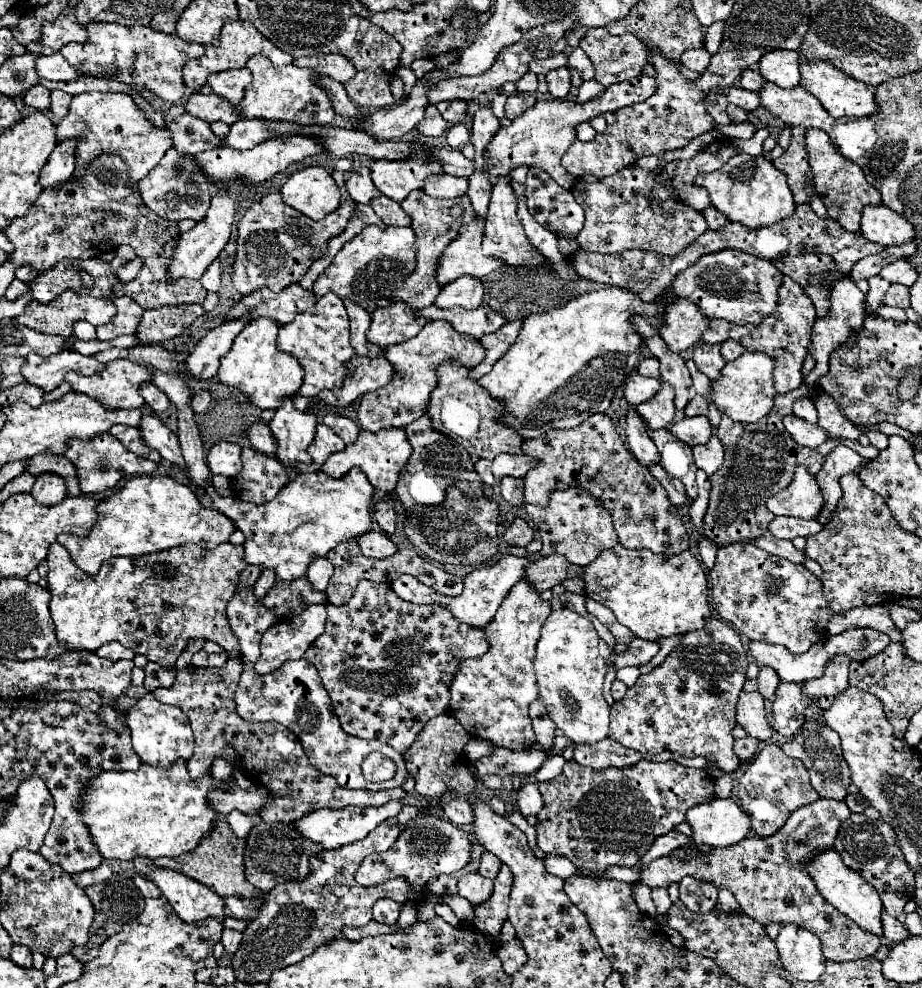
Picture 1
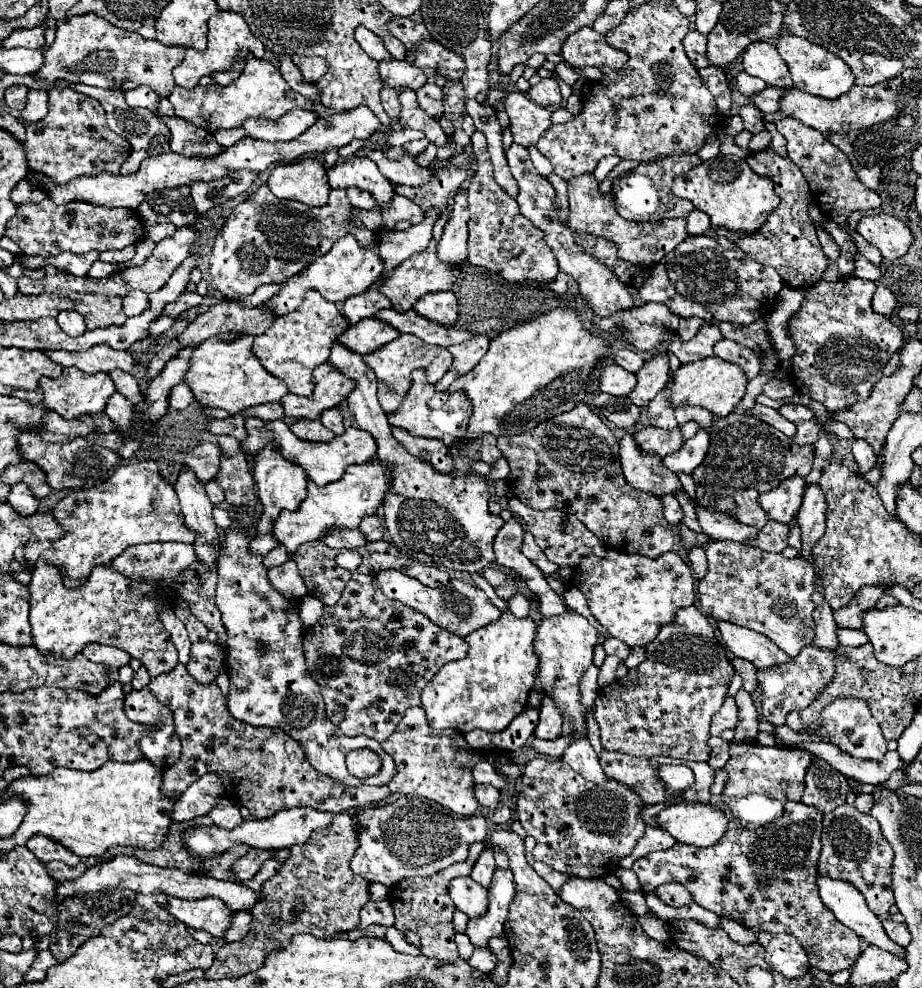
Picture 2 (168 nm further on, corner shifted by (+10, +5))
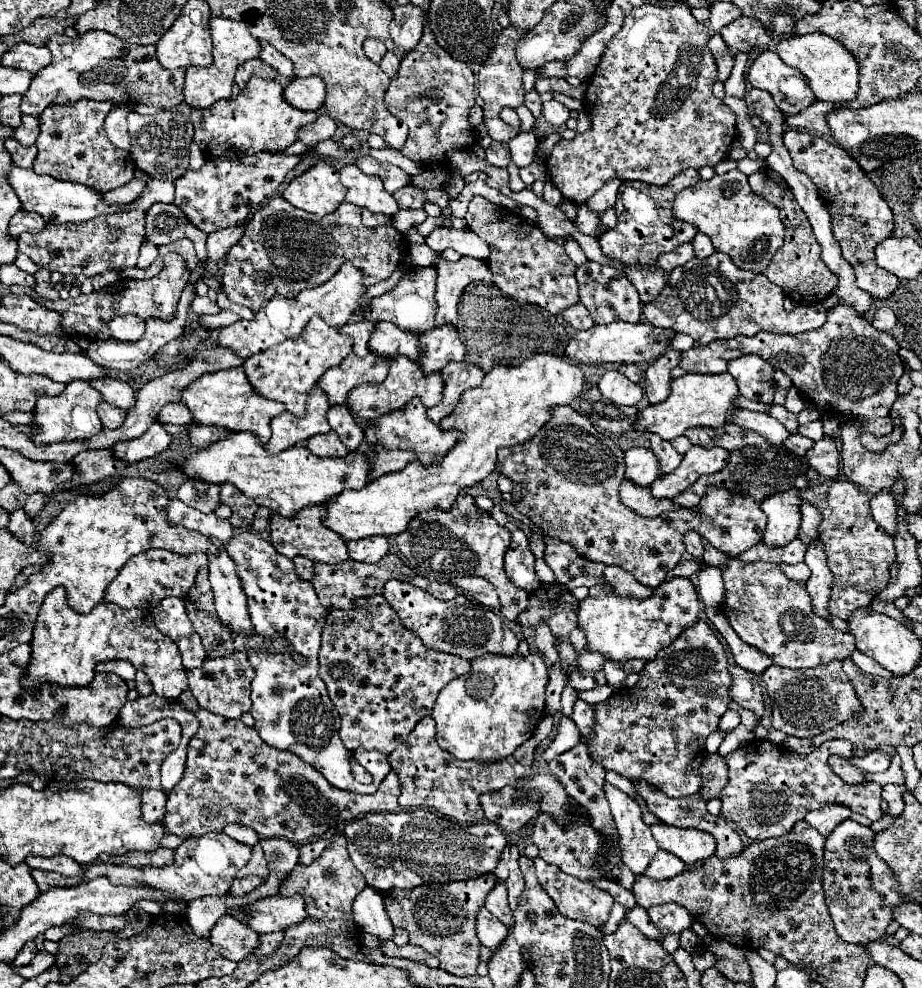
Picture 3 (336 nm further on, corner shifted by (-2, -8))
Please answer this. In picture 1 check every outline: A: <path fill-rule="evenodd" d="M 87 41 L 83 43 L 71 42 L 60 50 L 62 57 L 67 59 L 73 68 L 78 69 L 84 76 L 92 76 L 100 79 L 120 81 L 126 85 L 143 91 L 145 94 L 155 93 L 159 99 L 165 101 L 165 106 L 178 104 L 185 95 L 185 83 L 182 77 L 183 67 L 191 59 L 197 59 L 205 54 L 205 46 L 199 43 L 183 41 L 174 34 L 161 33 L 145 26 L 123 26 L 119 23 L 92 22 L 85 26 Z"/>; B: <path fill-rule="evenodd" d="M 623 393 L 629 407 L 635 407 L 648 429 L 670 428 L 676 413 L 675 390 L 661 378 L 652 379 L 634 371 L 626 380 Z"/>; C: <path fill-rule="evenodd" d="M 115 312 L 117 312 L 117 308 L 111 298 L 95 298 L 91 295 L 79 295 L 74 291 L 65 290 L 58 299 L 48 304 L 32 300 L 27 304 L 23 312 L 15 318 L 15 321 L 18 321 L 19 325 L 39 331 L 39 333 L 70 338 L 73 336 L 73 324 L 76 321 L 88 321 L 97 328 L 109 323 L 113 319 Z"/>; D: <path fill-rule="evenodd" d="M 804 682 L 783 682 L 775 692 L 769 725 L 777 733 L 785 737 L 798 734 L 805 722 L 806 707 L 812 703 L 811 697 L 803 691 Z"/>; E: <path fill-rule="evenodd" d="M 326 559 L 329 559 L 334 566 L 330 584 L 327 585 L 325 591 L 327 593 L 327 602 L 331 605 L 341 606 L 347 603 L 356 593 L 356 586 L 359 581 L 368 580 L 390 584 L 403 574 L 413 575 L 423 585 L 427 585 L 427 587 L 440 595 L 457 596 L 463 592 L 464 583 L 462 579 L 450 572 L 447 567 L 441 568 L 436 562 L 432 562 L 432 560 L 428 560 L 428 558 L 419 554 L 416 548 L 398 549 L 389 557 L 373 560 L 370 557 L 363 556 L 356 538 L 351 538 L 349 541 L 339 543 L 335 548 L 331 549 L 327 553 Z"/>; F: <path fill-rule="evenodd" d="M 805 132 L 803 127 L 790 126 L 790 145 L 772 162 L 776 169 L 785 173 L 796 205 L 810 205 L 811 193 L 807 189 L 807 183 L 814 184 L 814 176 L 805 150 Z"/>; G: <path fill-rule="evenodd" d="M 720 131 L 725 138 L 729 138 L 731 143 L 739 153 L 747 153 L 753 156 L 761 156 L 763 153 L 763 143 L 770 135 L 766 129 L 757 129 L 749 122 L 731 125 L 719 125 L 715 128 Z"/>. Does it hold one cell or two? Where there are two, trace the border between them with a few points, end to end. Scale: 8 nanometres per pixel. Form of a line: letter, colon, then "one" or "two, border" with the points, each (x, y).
A: one
B: two, border (658, 379), (659, 387), (652, 397), (634, 406)
C: one
D: one
E: one
F: one
G: two, border (758, 130), (748, 139), (729, 138)

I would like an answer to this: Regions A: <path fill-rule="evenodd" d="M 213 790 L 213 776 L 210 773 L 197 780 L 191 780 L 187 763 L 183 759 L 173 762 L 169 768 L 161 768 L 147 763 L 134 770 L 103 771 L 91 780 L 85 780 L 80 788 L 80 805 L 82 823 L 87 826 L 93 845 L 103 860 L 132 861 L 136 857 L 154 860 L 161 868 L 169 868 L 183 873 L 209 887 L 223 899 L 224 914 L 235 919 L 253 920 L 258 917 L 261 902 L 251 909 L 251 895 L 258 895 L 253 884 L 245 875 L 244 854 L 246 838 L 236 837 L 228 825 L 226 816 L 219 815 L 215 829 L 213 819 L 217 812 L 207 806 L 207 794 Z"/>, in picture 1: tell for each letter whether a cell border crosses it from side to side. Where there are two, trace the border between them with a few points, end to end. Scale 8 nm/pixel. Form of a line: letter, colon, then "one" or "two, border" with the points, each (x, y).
A: two, border (211, 827), (210, 831), (190, 850), (177, 856), (160, 856), (153, 859)

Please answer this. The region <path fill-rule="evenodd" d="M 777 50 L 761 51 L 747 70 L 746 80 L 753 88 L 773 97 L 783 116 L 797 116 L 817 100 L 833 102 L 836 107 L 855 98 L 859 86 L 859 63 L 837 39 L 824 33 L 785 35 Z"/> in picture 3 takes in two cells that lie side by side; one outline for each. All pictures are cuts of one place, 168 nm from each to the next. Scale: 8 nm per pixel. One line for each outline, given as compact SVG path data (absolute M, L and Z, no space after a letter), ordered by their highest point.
M813 32L806 35L785 35L777 43L777 54L788 67L794 67L807 77L815 98L833 102L836 107L855 98L859 86L859 63L837 39L824 33Z
M771 49L761 51L755 57L755 61L747 70L746 80L753 85L753 88L762 89L762 91L769 93L777 107L783 112L783 116L786 117L797 116L798 113L804 112L818 100L810 88L807 77L794 67L788 67L786 63L781 61L779 54Z

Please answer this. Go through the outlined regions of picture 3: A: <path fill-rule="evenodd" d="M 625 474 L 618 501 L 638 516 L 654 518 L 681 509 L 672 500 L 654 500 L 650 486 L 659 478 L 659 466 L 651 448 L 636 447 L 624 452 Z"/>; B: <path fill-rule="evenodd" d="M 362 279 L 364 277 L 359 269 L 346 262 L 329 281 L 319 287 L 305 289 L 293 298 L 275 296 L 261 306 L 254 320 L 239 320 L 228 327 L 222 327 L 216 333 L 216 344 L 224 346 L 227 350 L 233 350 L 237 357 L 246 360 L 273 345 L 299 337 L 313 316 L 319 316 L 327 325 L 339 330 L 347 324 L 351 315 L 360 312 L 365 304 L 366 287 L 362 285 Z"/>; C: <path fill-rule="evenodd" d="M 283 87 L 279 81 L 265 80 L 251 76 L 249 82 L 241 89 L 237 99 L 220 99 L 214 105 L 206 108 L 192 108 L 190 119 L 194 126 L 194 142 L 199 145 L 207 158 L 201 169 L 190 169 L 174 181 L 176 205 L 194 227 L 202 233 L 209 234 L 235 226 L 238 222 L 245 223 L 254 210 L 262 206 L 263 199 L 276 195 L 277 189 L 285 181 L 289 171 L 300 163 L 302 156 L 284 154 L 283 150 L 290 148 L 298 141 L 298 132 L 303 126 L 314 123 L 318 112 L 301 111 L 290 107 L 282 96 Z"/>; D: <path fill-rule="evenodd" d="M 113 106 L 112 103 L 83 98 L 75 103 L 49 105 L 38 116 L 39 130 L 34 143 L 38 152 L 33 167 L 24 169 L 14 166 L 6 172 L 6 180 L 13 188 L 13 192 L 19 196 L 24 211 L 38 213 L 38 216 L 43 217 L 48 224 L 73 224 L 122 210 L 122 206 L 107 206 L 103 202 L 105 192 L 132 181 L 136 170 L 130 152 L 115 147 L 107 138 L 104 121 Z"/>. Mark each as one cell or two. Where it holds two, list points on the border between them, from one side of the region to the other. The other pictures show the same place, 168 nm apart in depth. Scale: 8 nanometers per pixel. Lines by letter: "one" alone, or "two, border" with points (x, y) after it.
A: two, border (624, 480), (627, 479), (639, 487), (649, 488)
B: one
C: two, border (281, 152), (259, 151), (255, 154), (239, 157), (221, 155), (207, 159)
D: two, border (32, 167), (39, 174), (48, 174), (58, 180), (84, 184), (102, 194)

